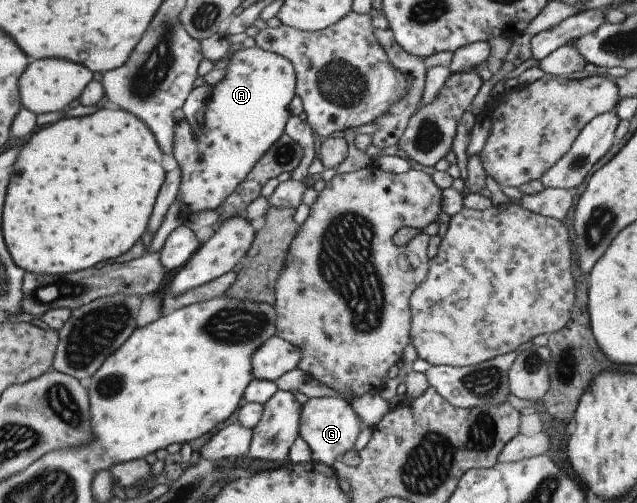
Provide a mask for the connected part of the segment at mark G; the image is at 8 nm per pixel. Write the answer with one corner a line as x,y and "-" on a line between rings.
342,396
308,398
301,406
298,434
309,446
311,460
332,467
344,452
348,452
354,446
356,436
363,427
360,418
354,414
349,402

